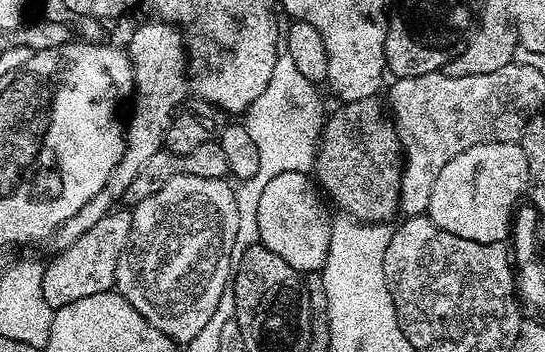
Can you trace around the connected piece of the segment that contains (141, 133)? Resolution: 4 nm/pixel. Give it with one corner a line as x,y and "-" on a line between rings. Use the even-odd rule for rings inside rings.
149,21
142,23
130,35
130,47
128,54
132,73
134,74
134,90
132,92
132,104
134,112
130,115
130,123
125,124
126,148
108,181
80,213
68,217
64,225
54,230
52,236
53,250
55,252
68,249
79,237
84,237
100,217
107,215
115,206
119,198
125,196
126,190
136,181
136,173
144,169
144,164
156,153
160,153
166,146
166,134
172,125
176,112
183,106
182,98
188,95
188,52
184,46
183,36
179,28
173,23
161,21
-
182,103
182,104
181,104

